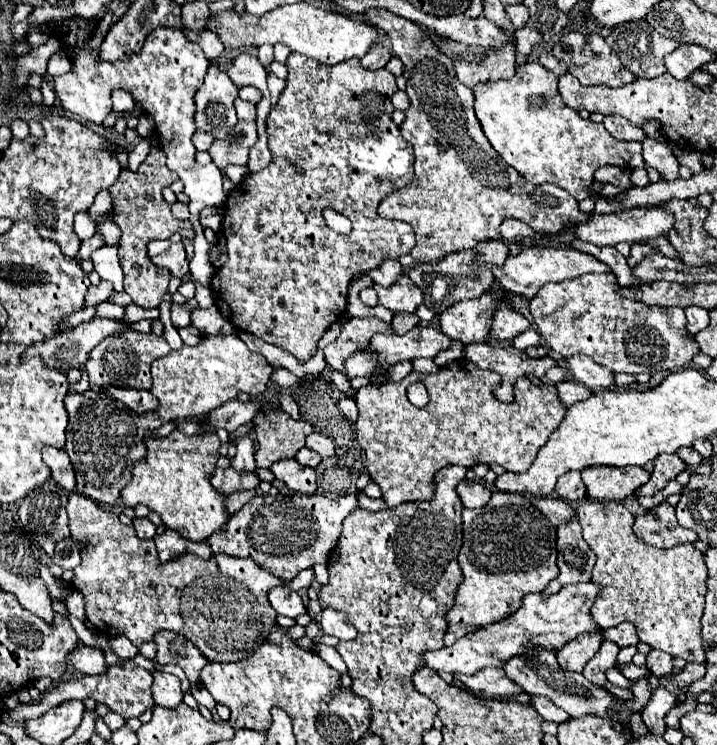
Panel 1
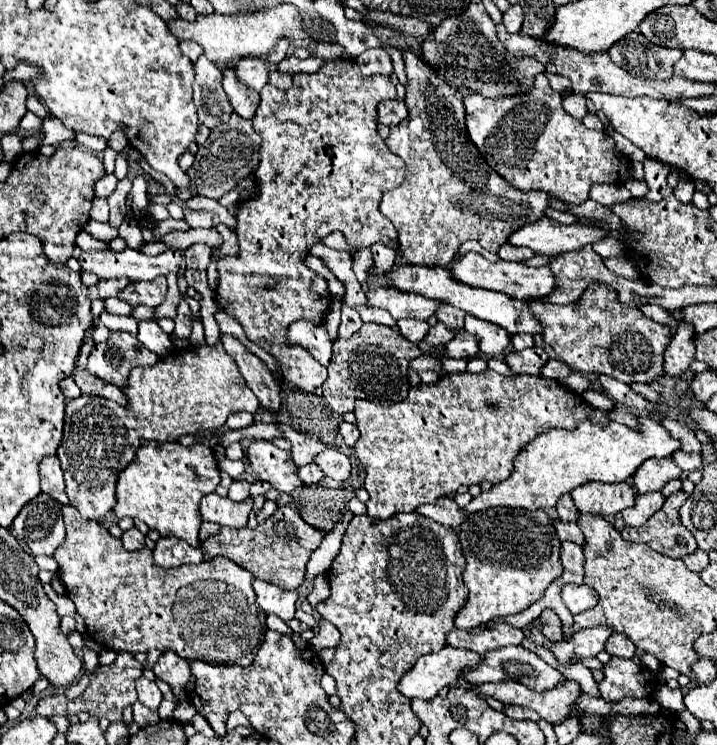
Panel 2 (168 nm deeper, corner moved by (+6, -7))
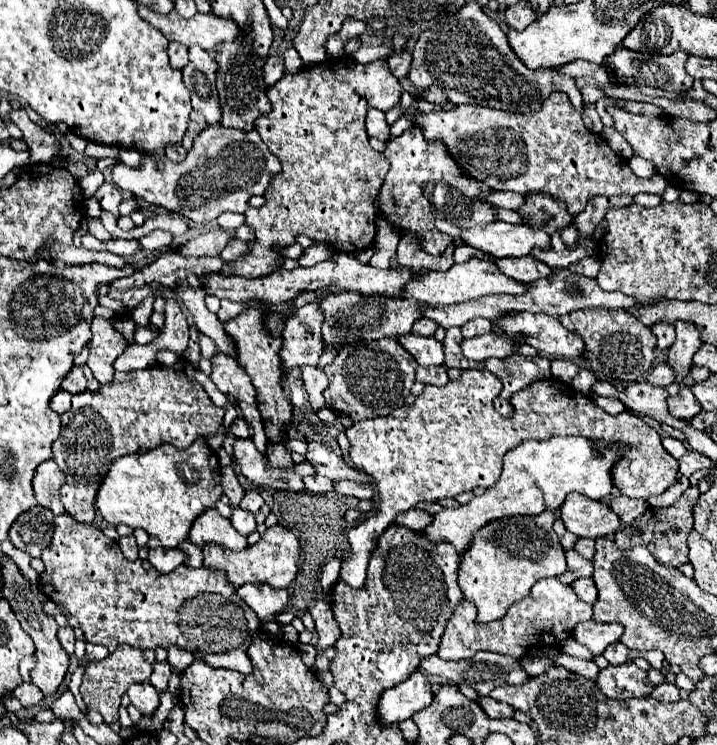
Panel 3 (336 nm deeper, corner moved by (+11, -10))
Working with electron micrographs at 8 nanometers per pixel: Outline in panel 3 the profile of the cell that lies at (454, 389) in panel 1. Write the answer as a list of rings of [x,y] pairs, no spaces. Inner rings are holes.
[[[464,370],[462,376],[456,382],[448,382],[446,386],[426,386],[424,392],[414,400],[412,406],[402,406],[394,410],[388,416],[372,418],[354,422],[348,430],[348,442],[350,442],[350,460],[354,468],[370,474],[374,478],[374,488],[378,492],[378,506],[374,516],[370,516],[364,522],[358,522],[354,530],[348,532],[350,538],[350,556],[340,562],[340,580],[352,588],[362,588],[366,580],[366,568],[372,550],[376,548],[378,536],[392,524],[392,518],[396,514],[422,506],[420,502],[436,502],[440,498],[454,498],[460,492],[472,490],[476,486],[490,488],[496,484],[496,478],[500,478],[502,470],[502,458],[504,454],[522,444],[524,440],[546,440],[550,436],[584,436],[588,440],[604,440],[614,444],[628,446],[620,458],[612,466],[612,484],[628,498],[650,498],[660,496],[666,488],[670,488],[678,480],[678,460],[674,460],[662,446],[658,432],[646,424],[638,414],[624,410],[622,414],[610,416],[602,408],[598,408],[588,396],[574,390],[570,384],[564,384],[560,380],[540,380],[532,386],[514,392],[508,402],[512,404],[514,412],[512,416],[500,416],[492,402],[502,392],[502,382],[492,376],[488,370]]]

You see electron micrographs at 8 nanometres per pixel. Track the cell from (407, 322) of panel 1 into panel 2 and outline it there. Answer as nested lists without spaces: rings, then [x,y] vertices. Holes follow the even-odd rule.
[[[399,319],[397,321],[397,329],[399,333],[409,339],[411,343],[421,343],[423,337],[427,335],[429,331],[429,325],[427,321],[417,321],[417,319]]]

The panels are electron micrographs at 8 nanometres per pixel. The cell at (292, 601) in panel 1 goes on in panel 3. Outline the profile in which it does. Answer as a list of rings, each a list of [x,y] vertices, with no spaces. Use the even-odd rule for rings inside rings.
[[[262,582],[244,584],[236,590],[236,594],[256,612],[256,616],[260,620],[278,616],[288,604],[288,592],[286,590],[278,590],[278,588],[272,588],[268,584],[262,584]]]

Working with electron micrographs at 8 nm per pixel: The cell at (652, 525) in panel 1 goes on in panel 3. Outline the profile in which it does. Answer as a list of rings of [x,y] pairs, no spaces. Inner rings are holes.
[[[694,486],[686,488],[684,494],[678,498],[676,504],[668,506],[668,508],[648,508],[642,516],[638,516],[632,524],[622,526],[622,530],[618,530],[618,534],[614,536],[614,542],[618,548],[632,548],[632,546],[646,546],[648,552],[656,558],[656,562],[660,562],[666,568],[680,568],[684,564],[688,564],[688,546],[686,546],[686,538],[692,530],[694,524],[694,516],[692,516],[692,508],[696,506],[696,500],[700,496],[700,490]]]

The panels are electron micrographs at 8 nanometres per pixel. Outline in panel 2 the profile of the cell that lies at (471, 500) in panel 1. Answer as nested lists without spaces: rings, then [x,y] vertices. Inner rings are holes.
[[[441,497],[435,503],[421,505],[421,507],[417,507],[417,513],[425,515],[437,523],[443,523],[447,527],[459,527],[467,519],[467,513],[455,503],[453,497]]]

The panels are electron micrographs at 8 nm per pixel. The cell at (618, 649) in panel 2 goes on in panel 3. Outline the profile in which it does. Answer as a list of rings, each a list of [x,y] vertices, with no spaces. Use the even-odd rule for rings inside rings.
[[[614,642],[612,646],[606,648],[604,652],[604,658],[612,664],[612,666],[618,666],[618,664],[626,664],[630,660],[634,660],[638,654],[634,650],[628,650],[622,642]]]

